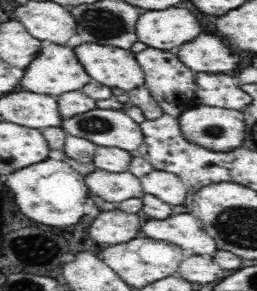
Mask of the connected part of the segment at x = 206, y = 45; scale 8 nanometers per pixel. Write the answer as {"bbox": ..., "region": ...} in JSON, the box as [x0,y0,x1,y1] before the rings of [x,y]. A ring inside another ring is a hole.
{"bbox":[178,35,238,73],"region":[[[198,35],[194,41],[180,45],[178,53],[182,63],[186,63],[192,71],[204,71],[204,73],[226,73],[230,69],[236,69],[238,63],[228,63],[232,57],[230,49],[222,45],[220,39],[214,35]]]}

